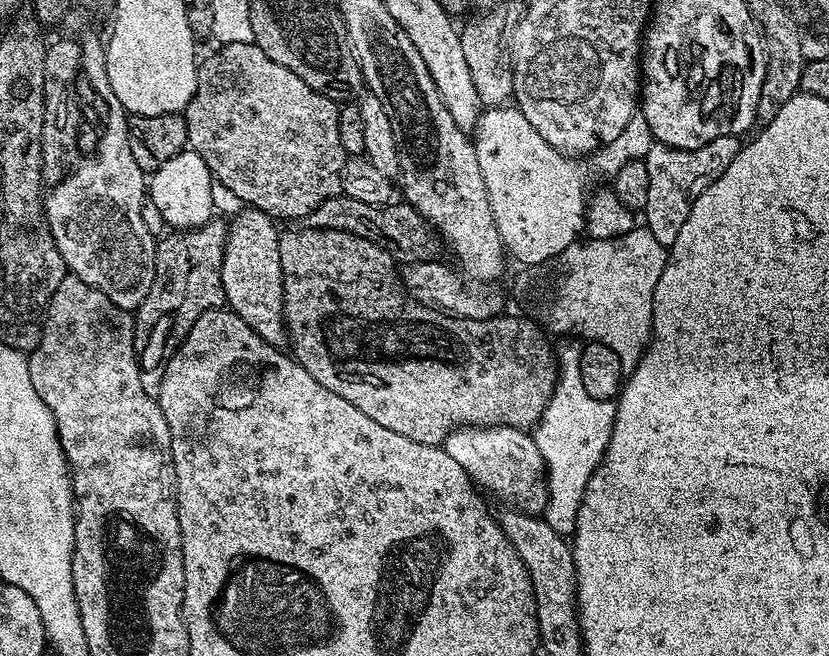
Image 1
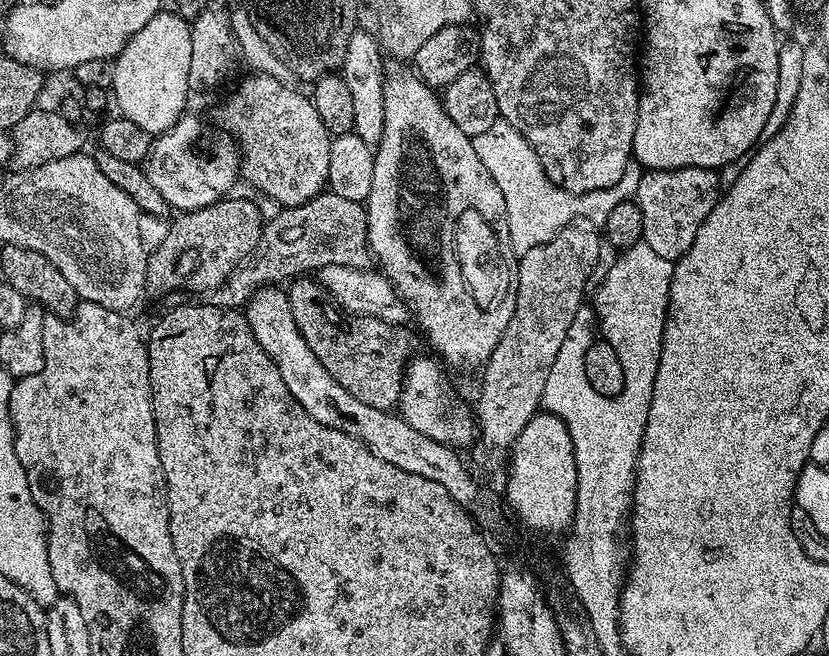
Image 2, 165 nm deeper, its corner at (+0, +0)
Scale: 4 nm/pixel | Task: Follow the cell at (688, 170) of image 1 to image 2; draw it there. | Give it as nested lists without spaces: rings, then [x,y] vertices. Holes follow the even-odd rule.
[[[675,168],[665,172],[645,171],[639,177],[636,205],[642,210],[643,243],[670,261],[677,261],[694,242],[698,226],[714,210],[722,195],[721,177],[711,168]]]

